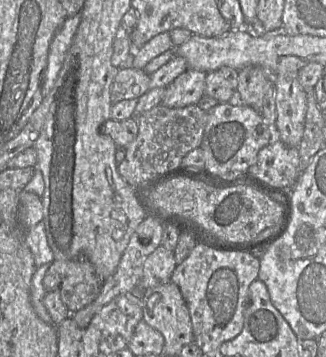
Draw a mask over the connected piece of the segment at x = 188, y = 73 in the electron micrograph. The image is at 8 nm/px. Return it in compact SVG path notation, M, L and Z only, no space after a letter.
M188 68L165 88L161 104L168 108L196 105L204 96L207 73Z

